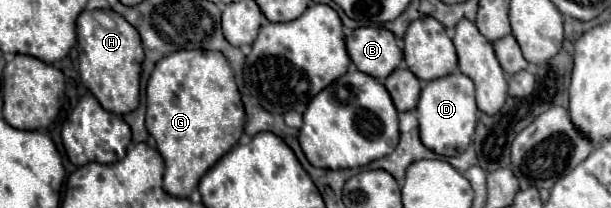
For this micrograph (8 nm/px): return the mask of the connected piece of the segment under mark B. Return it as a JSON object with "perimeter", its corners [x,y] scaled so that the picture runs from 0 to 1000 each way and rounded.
{"perimeter":[[[584,130],[565,216],[581,322],[614,380],[630,380],[660,284],[646,168],[627,130]]]}

